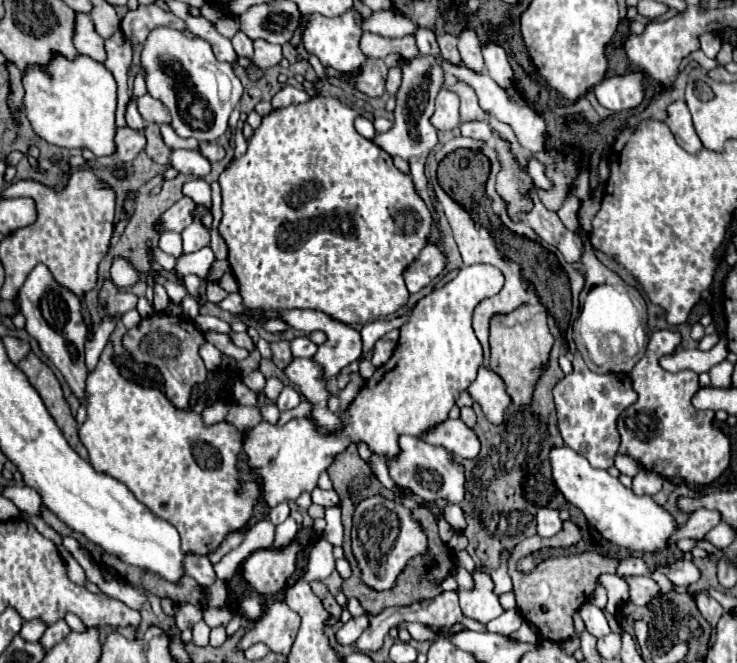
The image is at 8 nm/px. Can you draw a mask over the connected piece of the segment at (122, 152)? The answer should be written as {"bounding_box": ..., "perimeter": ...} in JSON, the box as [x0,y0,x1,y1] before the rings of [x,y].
{"bounding_box":[90,126,146,168],"perimeter":[[[122,126],[122,128],[118,128],[118,132],[116,132],[116,146],[118,146],[118,152],[116,152],[114,156],[90,160],[90,166],[92,166],[92,168],[98,168],[98,166],[110,168],[110,166],[114,166],[114,164],[132,162],[132,160],[144,150],[144,144],[146,144],[144,130],[138,132],[138,130],[134,130],[134,128]]]}

